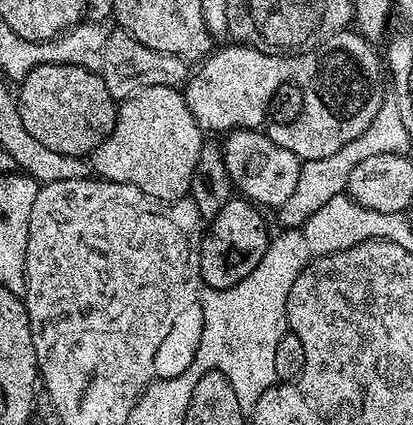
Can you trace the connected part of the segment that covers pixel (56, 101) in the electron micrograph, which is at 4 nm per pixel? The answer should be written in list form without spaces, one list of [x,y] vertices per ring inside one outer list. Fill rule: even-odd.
[[[46,63],[34,67],[18,87],[21,122],[40,145],[53,149],[53,153],[90,156],[107,140],[113,129],[117,100],[109,93],[99,71],[68,63]]]

